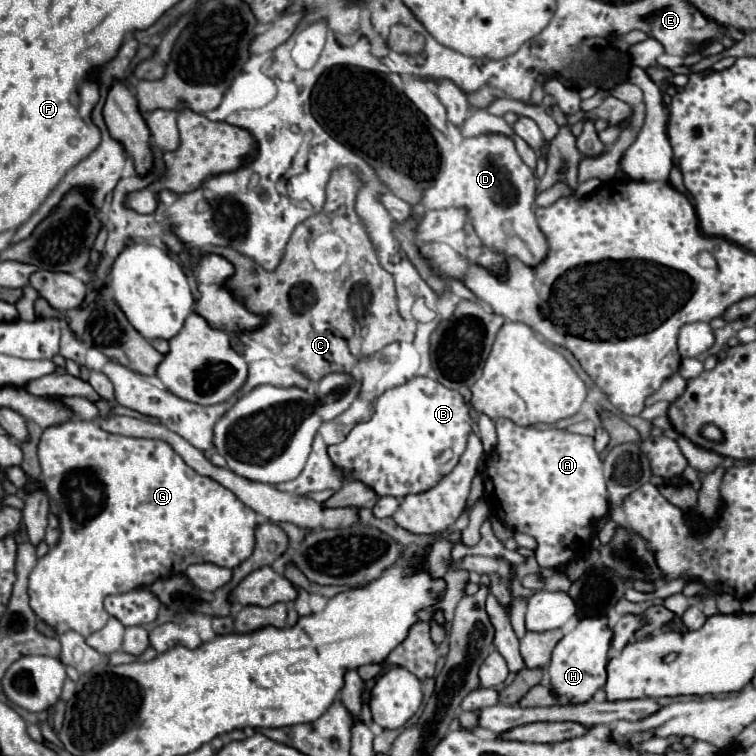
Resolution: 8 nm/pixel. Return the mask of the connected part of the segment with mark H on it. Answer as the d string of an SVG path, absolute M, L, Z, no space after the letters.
M606 615L586 617L582 619L574 631L566 633L552 651L550 661L550 677L552 691L562 695L562 699L570 703L588 701L604 683L606 683L606 665L608 665L608 649L612 645L612 629L608 627Z

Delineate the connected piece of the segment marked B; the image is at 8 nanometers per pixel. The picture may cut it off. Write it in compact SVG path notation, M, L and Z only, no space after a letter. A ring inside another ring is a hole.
M416 377L378 397L372 419L356 425L342 443L328 447L328 453L338 467L352 471L354 479L374 487L380 497L406 497L426 491L456 467L470 431L470 407L462 395L430 377ZM444 453L448 457L442 461Z

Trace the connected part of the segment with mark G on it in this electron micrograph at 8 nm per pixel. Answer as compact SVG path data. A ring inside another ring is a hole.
M66 421L44 429L38 457L42 467L40 479L52 499L50 511L60 521L60 539L32 569L28 595L34 613L52 625L58 635L72 629L88 637L102 629L110 619L104 609L104 599L110 593L148 587L156 579L184 573L194 563L214 563L234 569L254 551L256 513L218 481L198 475L160 439L112 435L90 421Z

